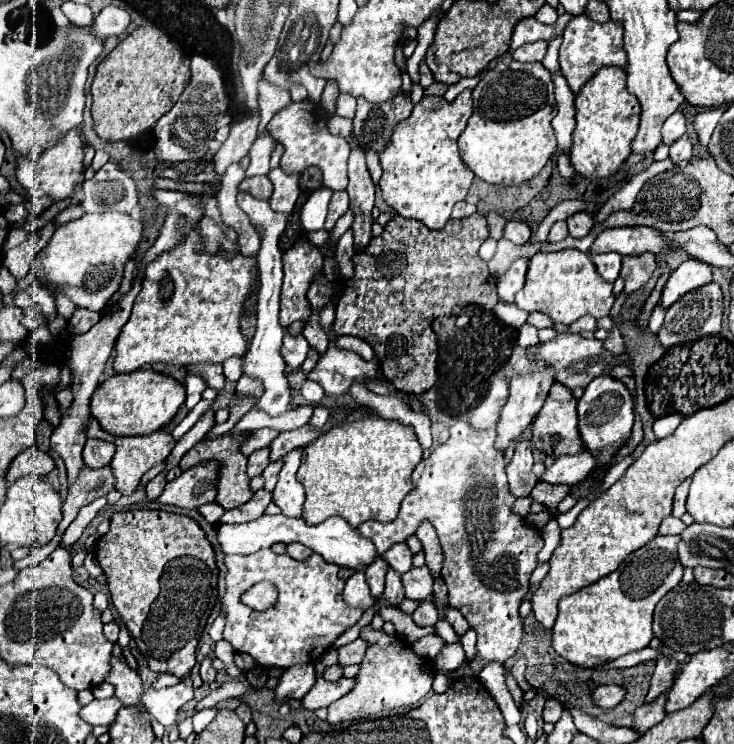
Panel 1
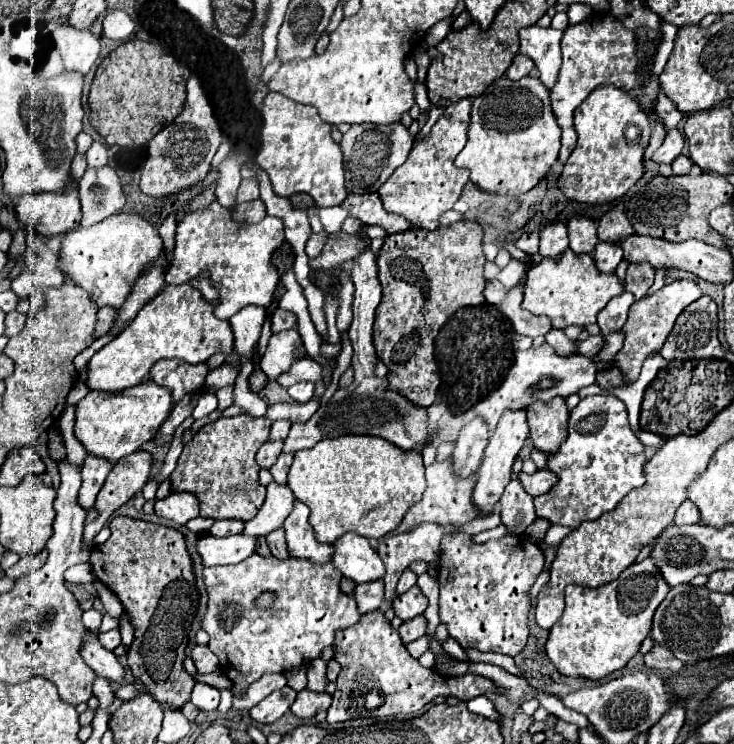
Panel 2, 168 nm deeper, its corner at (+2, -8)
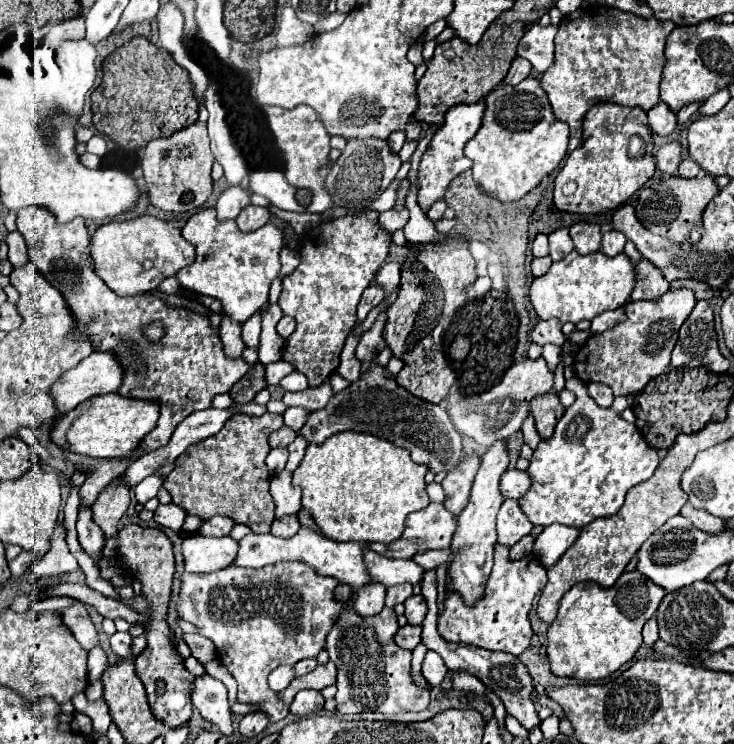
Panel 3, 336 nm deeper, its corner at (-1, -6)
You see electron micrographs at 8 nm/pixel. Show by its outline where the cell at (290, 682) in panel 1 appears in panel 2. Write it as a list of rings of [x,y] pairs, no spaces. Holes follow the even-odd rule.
[[[283,687],[281,691],[275,691],[273,695],[265,697],[259,705],[255,705],[253,709],[249,709],[249,715],[253,721],[257,723],[273,723],[277,721],[285,711],[289,711],[293,697],[297,693],[291,687]]]

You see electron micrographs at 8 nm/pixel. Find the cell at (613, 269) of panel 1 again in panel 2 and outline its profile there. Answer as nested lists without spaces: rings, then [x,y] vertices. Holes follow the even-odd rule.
[[[599,241],[595,247],[595,255],[593,255],[597,267],[605,273],[615,271],[615,267],[619,265],[619,261],[623,259],[623,249],[617,243],[611,241]]]

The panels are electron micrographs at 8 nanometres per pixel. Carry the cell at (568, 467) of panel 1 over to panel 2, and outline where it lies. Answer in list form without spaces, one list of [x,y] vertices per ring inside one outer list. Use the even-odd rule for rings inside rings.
[[[547,469],[535,471],[533,475],[521,471],[521,473],[517,475],[517,479],[521,481],[523,489],[525,489],[531,497],[537,497],[537,495],[549,491],[549,487],[553,487],[553,483],[557,481],[557,477],[555,477],[551,471],[547,471]]]

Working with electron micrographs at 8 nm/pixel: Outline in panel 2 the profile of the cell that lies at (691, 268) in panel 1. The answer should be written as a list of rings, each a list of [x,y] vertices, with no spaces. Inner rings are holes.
[[[679,279],[679,281],[673,281],[671,285],[665,285],[661,287],[659,291],[655,291],[653,295],[649,297],[643,297],[641,301],[635,301],[631,305],[631,311],[629,311],[629,319],[627,323],[621,327],[621,333],[625,335],[625,341],[623,341],[623,347],[621,351],[615,355],[613,359],[613,367],[617,367],[621,373],[623,373],[623,381],[627,385],[635,383],[637,377],[639,377],[639,371],[641,371],[641,365],[643,361],[653,355],[653,353],[659,353],[667,335],[671,333],[677,317],[681,315],[681,311],[693,303],[695,299],[701,297],[701,289],[695,281],[689,281],[689,279]]]

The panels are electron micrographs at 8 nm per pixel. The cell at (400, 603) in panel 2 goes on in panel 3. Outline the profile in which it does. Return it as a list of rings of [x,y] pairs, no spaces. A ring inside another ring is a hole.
[[[422,593],[408,597],[408,601],[404,601],[404,607],[406,607],[404,615],[410,625],[420,625],[428,613],[428,605],[426,605],[426,599]]]

